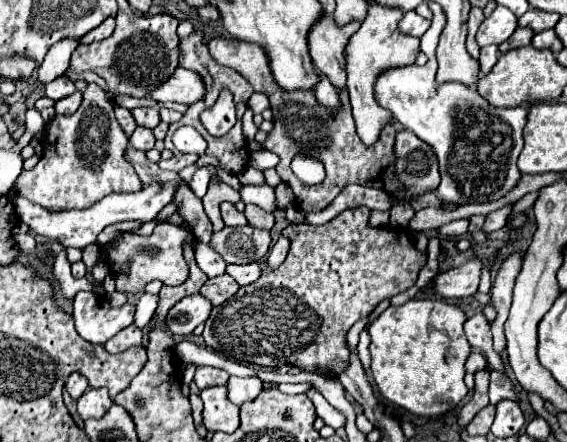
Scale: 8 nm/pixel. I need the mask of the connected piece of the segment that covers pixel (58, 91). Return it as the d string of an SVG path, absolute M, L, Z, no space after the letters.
M58 76L58 78L52 80L50 84L46 84L46 90L44 90L44 94L46 94L48 98L52 98L52 100L62 100L62 98L74 94L74 92L76 92L76 86L74 86L74 82L72 82L70 78L66 78L66 76Z

